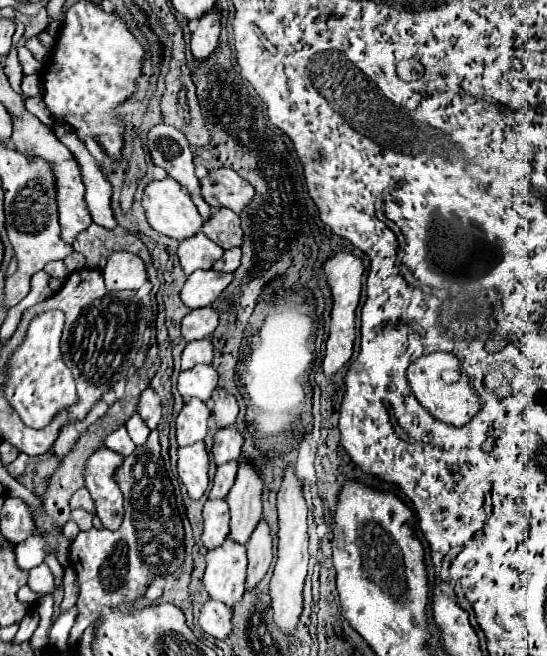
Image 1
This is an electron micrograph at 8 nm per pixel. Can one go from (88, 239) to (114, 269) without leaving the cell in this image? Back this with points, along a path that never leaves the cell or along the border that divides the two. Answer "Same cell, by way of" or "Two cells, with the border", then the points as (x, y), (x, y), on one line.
Two cells, with the border (103, 271), (109, 254), (117, 250), (128, 250), (130, 253), (137, 254), (138, 257), (142, 258), (147, 269), (148, 280)

